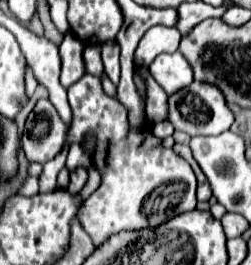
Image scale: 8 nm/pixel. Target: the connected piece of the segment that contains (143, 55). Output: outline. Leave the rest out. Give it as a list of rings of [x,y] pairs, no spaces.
[[[161,25],[151,27],[143,35],[135,51],[135,85],[143,101],[147,101],[147,83],[141,75],[141,69],[149,69],[149,65],[157,55],[173,53],[179,45],[179,39],[181,39],[181,33],[177,27],[161,27]]]

